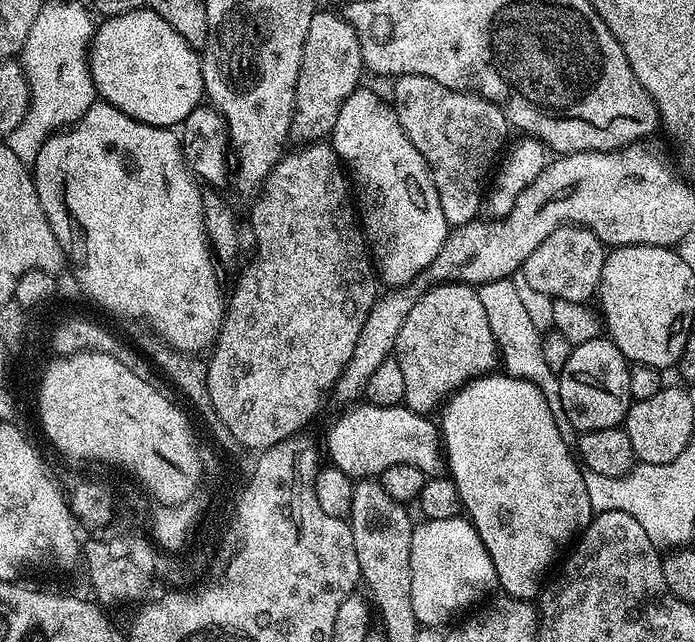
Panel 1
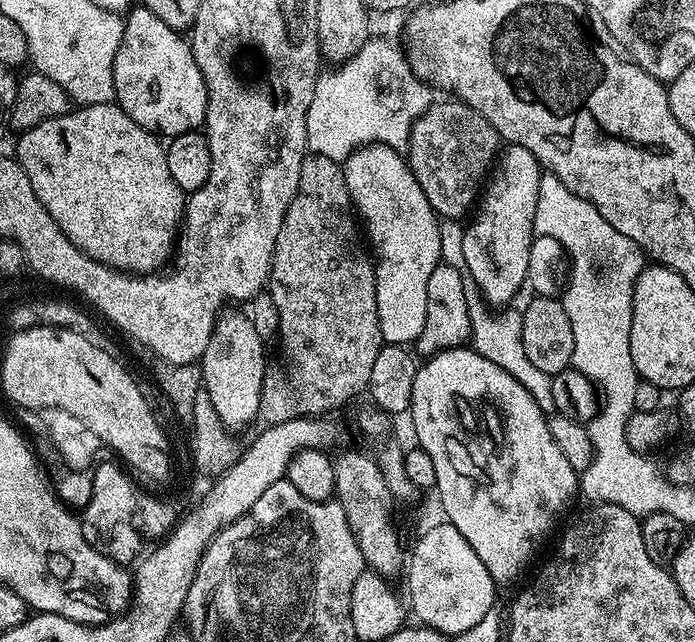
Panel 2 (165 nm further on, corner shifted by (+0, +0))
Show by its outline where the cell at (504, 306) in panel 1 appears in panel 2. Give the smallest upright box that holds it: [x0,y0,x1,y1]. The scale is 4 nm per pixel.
[438,219,556,414]

